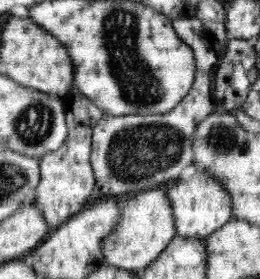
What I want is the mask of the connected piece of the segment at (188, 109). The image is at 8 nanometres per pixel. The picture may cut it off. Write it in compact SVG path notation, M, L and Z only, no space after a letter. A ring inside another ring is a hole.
M196 16L179 18L173 22L179 38L192 48L196 62L195 80L183 102L165 114L133 114L125 116L105 115L92 130L91 167L95 173L95 188L92 201L117 197L120 194L134 195L157 188L167 180L179 180L193 162L192 142L199 120L203 120L217 108L211 98L211 72L217 68L224 49Z

